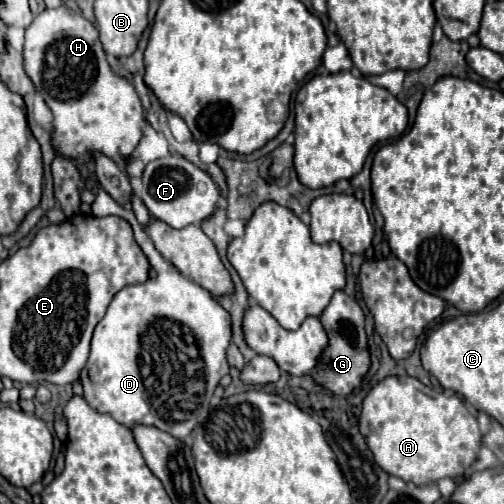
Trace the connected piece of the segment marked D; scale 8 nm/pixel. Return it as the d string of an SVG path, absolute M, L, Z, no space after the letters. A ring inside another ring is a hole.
M164 262L160 268L158 268L158 276L156 278L150 278L148 282L144 284L134 284L134 286L126 286L122 288L114 300L110 302L108 306L108 312L106 316L98 322L96 330L94 330L94 336L92 336L92 350L90 350L90 358L80 374L80 382L84 386L84 400L98 412L104 412L104 414L110 414L116 422L128 426L128 428L134 428L136 424L144 424L144 426L154 426L154 428L160 428L162 432L168 432L170 436L176 436L178 440L186 440L186 436L194 430L194 426L198 424L198 416L202 410L208 408L210 404L210 398L220 382L222 376L228 374L230 370L230 364L228 364L228 358L226 358L226 350L228 346L232 344L232 320L230 320L230 314L220 306L220 302L208 292L204 290L202 286L198 286L196 282L180 276L178 270L174 270L172 264Z

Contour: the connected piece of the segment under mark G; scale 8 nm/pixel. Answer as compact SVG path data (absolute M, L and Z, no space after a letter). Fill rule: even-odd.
M338 290L332 296L330 304L326 306L326 310L322 312L320 322L326 328L326 334L328 334L330 342L328 342L328 348L320 356L318 366L312 370L312 378L318 384L322 384L328 390L332 390L334 394L346 396L360 384L360 380L364 378L364 374L368 370L366 368L368 366L368 352L366 352L368 338L366 338L366 332L364 332L362 308L358 306L358 302L354 298L350 298L348 294Z

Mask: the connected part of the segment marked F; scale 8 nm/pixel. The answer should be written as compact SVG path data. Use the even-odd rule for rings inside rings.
M166 156L146 166L140 198L152 218L172 228L184 228L190 224L200 224L202 220L214 216L216 204L220 200L220 190L208 172L194 166L184 156Z

